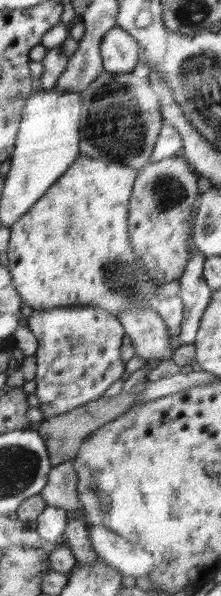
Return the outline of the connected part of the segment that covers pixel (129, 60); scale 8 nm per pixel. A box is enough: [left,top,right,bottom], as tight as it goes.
[100,26,139,74]

